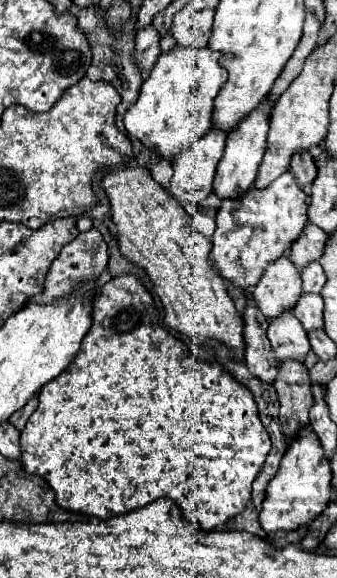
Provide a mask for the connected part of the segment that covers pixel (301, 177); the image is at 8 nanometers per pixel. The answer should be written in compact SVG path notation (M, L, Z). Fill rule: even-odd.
M302 151L302 155L294 155L290 171L292 171L296 183L302 187L302 191L310 193L308 187L312 185L312 181L314 181L316 175L318 175L318 169L316 169L316 163L314 163L312 155L310 155L308 151Z

